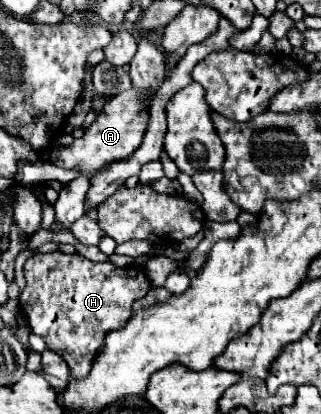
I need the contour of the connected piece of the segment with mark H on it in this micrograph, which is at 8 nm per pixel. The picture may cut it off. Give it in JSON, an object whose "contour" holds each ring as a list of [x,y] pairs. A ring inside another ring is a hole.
{"contour":[[[42,253],[24,265],[26,289],[20,293],[20,307],[30,329],[46,341],[50,351],[60,353],[70,367],[70,375],[86,377],[96,353],[104,347],[106,333],[120,329],[132,315],[132,305],[150,291],[150,279],[140,265],[116,267],[114,263],[94,263],[82,255]]]}

